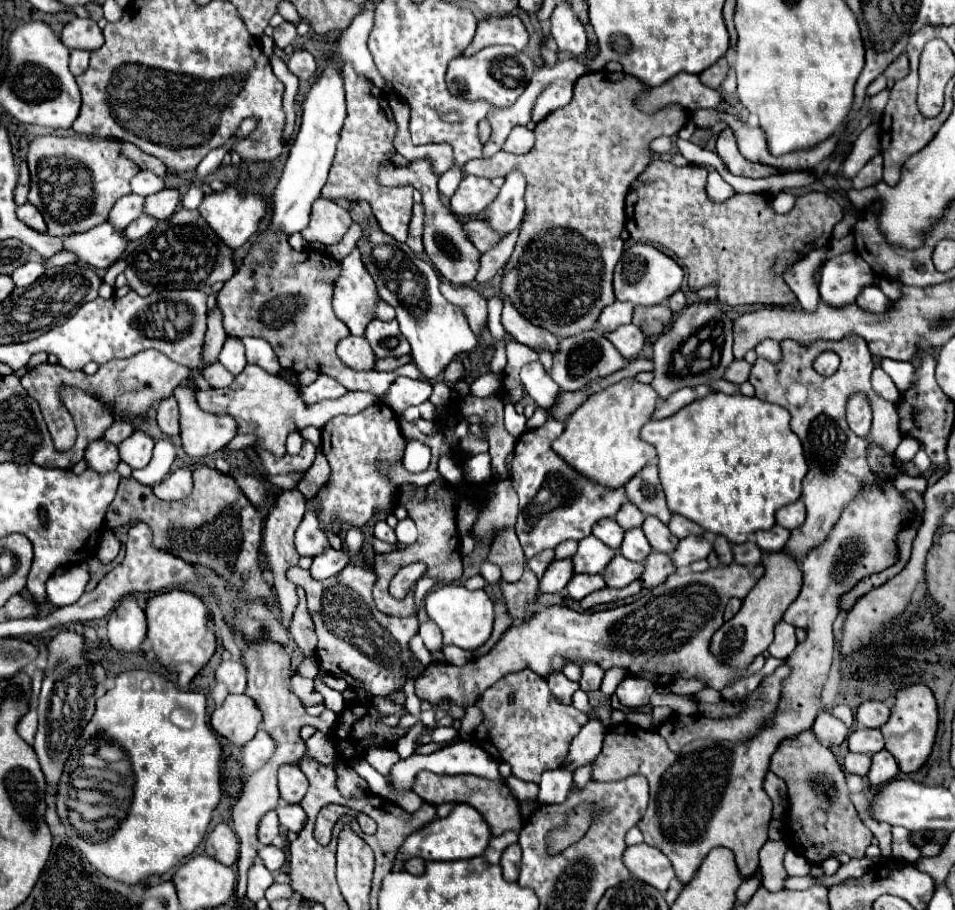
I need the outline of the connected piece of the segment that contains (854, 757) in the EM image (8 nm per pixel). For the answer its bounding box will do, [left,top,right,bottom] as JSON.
[844,753,870,775]

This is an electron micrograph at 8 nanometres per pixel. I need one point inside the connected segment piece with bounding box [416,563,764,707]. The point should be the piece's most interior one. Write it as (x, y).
(675, 621)

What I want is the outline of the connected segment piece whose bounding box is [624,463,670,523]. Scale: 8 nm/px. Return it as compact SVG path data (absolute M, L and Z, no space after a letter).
M654 463L646 465L624 485L628 501L632 501L644 515L656 515L664 523L670 519L670 511L664 499L664 491L658 479L658 469Z

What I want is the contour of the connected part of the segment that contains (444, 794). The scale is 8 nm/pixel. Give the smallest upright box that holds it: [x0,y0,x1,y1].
[414,771,522,835]

